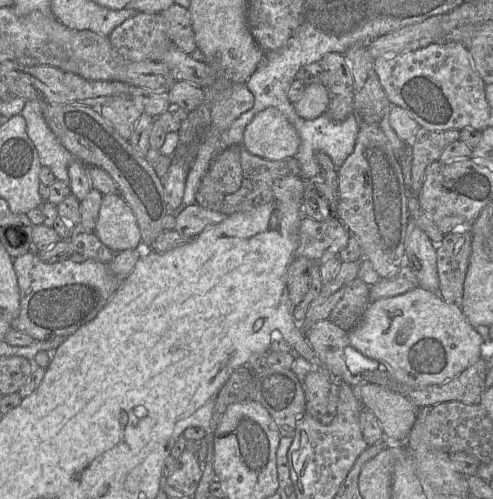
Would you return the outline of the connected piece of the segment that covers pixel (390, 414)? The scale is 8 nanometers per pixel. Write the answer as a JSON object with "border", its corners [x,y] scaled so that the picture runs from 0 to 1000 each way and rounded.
{"border":[[[724,770],[716,786],[769,842],[785,890],[822,890],[850,818],[815,790],[765,770]]]}

